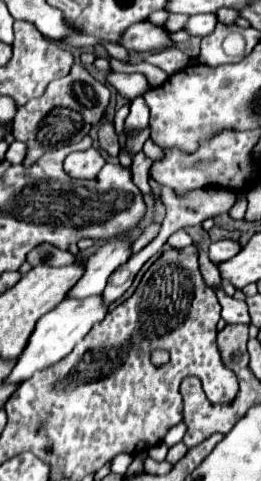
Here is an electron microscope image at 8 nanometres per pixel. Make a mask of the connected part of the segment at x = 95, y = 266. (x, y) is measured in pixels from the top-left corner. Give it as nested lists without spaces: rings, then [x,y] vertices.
[[[109,240],[107,244],[99,246],[95,254],[87,260],[85,274],[81,276],[81,280],[77,280],[77,284],[67,292],[65,298],[101,296],[111,272],[121,264],[125,264],[129,256],[131,256],[131,244],[127,244],[125,240]]]

